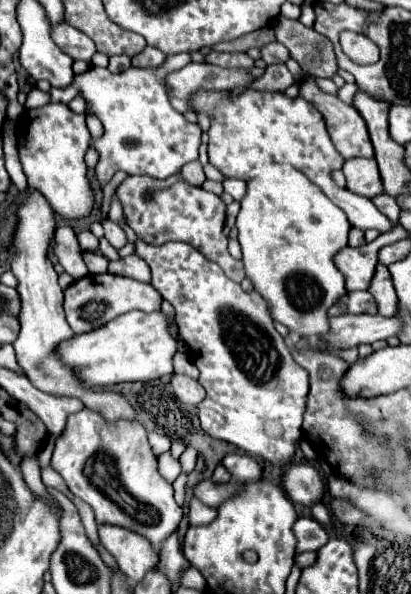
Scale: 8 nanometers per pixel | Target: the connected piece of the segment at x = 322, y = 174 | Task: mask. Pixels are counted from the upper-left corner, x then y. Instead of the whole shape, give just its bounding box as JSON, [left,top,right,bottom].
[192,91,394,233]

